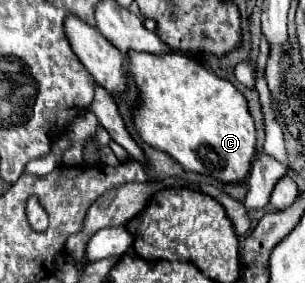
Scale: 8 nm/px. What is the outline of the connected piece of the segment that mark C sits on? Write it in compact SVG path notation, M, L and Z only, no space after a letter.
M130 52L128 66L142 94L142 106L134 116L134 124L146 144L170 154L176 162L184 166L184 170L208 174L226 184L238 184L246 180L250 164L256 154L254 120L248 112L246 98L228 80L218 78L214 72L210 72L196 60L178 52L162 56L150 56L146 52Z

